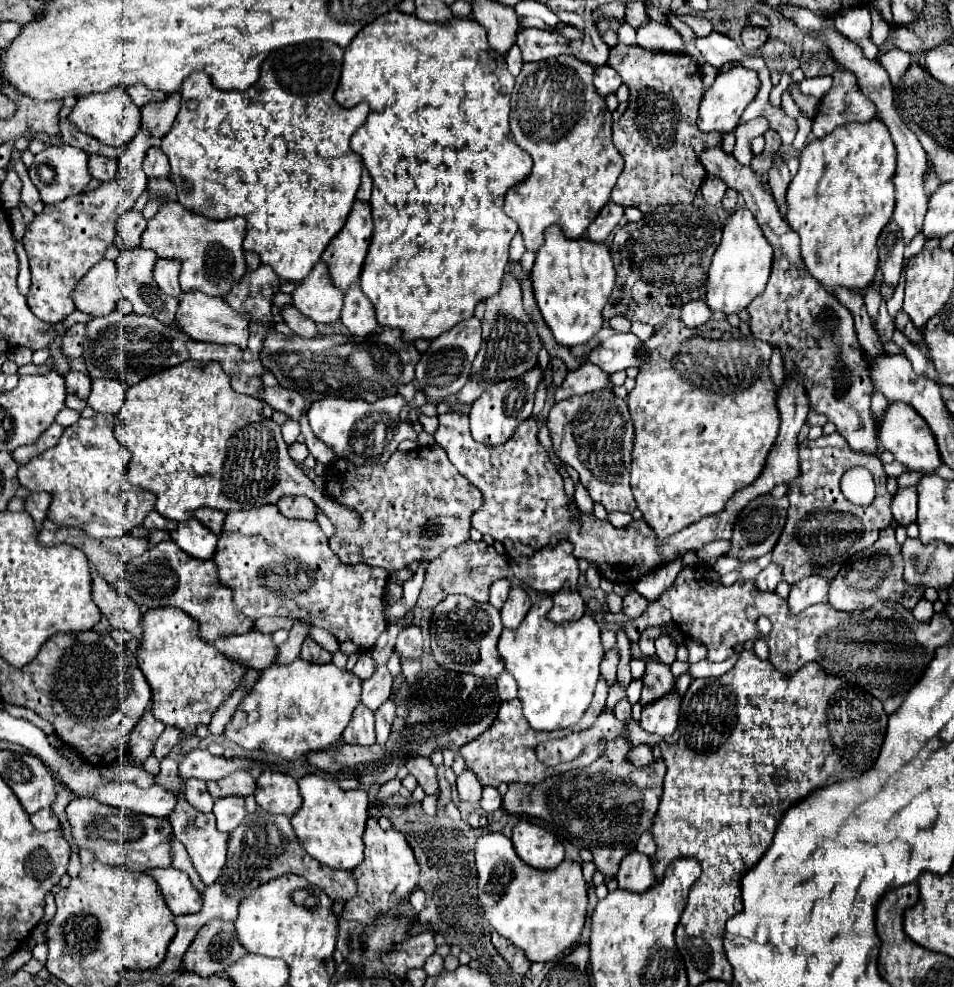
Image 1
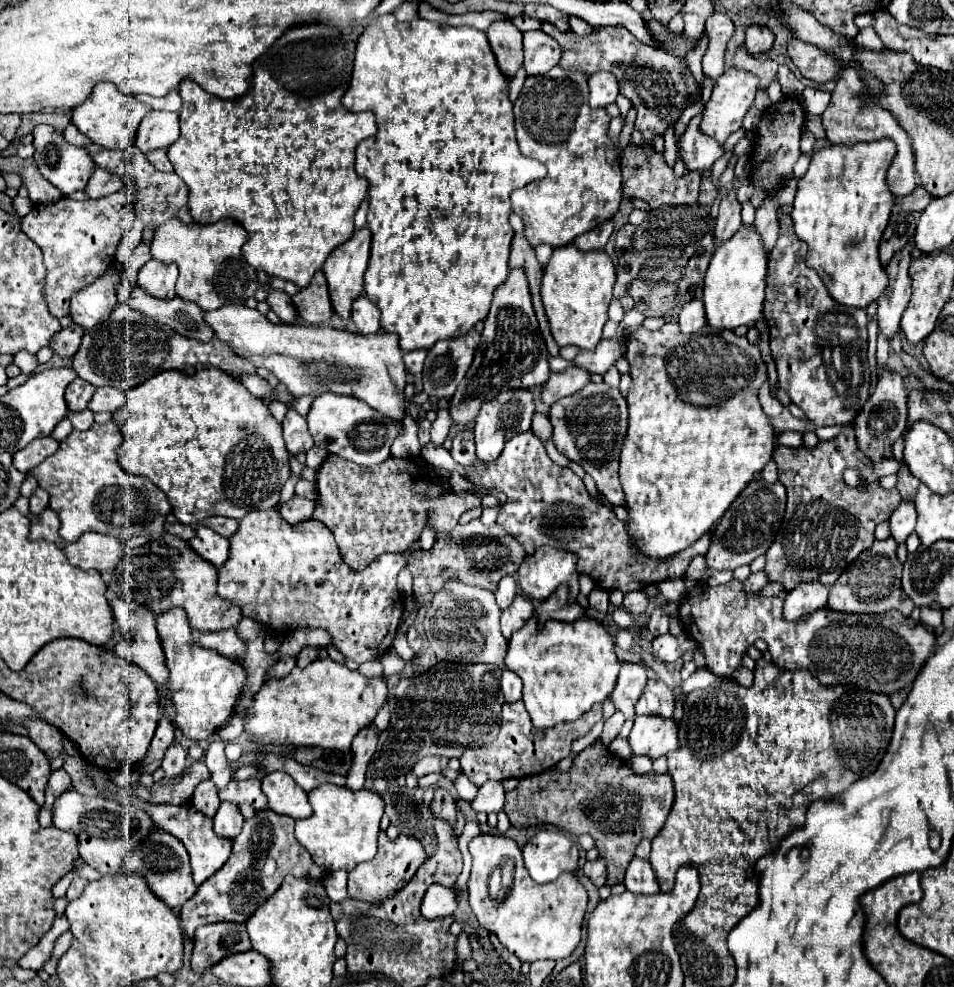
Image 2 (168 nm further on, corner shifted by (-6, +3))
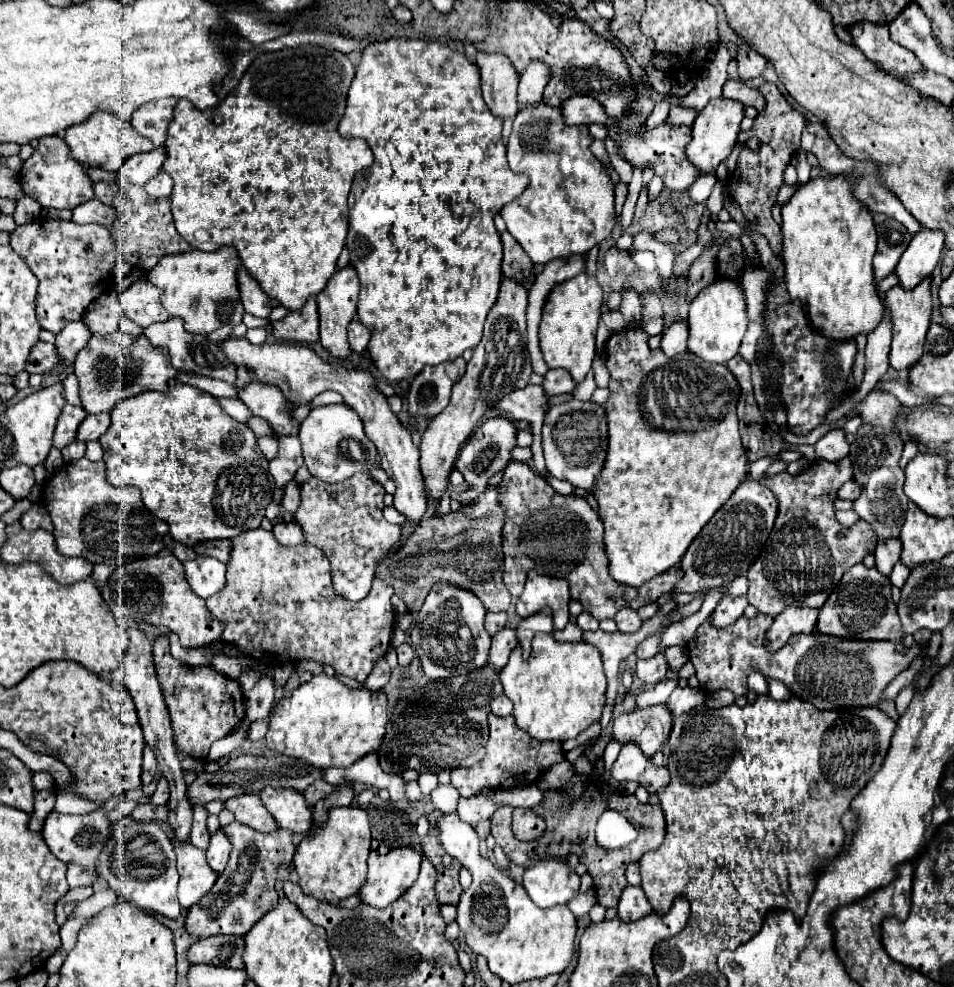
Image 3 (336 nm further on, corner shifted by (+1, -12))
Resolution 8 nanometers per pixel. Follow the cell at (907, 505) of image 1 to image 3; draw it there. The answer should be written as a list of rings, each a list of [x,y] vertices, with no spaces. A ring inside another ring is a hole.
[[[890,538],[890,540],[882,540],[876,544],[874,550],[874,558],[876,558],[876,570],[882,572],[884,576],[888,576],[894,568],[894,564],[900,560],[900,550],[902,544],[898,538]]]

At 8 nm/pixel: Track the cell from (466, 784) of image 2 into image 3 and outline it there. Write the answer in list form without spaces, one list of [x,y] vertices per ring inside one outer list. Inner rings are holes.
[[[440,784],[430,794],[430,802],[440,812],[454,812],[456,810],[456,804],[458,804],[458,798],[460,798],[458,796],[458,790],[452,784]]]

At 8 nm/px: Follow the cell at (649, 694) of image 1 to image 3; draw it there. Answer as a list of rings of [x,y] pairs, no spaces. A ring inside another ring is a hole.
[[[666,704],[636,708],[630,714],[620,714],[614,720],[612,740],[620,744],[636,744],[644,756],[654,756],[668,742],[672,714]]]

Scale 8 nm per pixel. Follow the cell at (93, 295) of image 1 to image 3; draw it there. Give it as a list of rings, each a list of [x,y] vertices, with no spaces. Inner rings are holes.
[[[82,320],[70,322],[62,328],[60,334],[56,334],[56,348],[58,348],[58,356],[62,356],[62,366],[72,366],[74,356],[88,344],[90,340],[90,332],[86,328],[86,324]]]

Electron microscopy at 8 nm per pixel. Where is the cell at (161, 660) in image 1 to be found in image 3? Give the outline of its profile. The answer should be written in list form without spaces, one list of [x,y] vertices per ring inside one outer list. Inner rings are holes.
[[[164,636],[154,640],[152,654],[154,654],[156,676],[162,686],[164,702],[170,712],[174,742],[178,750],[182,750],[192,758],[202,758],[202,760],[208,758],[212,742],[226,738],[230,732],[234,732],[246,716],[242,690],[238,682],[224,678],[212,666],[188,668],[180,664],[174,656],[170,656],[170,644]]]

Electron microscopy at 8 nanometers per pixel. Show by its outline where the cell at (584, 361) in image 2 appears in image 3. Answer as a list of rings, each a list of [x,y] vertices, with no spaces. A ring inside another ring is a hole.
[[[562,368],[558,370],[548,370],[544,374],[544,384],[542,388],[546,390],[546,396],[556,396],[556,394],[568,394],[576,388],[576,382],[570,380],[570,374]]]

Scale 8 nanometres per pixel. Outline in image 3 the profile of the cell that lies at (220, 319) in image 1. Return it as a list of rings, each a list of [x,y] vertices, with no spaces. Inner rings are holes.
[[[246,338],[240,340],[226,340],[222,344],[222,350],[226,356],[238,366],[246,364],[254,370],[254,376],[262,384],[274,384],[278,386],[286,400],[292,402],[294,406],[308,404],[314,400],[324,390],[334,390],[342,394],[344,402],[352,406],[358,416],[362,418],[364,432],[366,436],[376,444],[380,464],[386,470],[386,474],[396,482],[396,492],[394,492],[394,508],[406,516],[408,522],[420,522],[424,512],[426,512],[426,498],[424,498],[424,482],[420,474],[420,464],[418,464],[418,448],[412,444],[410,432],[398,422],[396,414],[390,410],[386,396],[378,392],[374,378],[370,372],[360,370],[360,368],[344,368],[340,364],[330,364],[322,360],[314,350],[302,344],[288,344],[288,342],[276,342],[276,344],[260,344],[254,346]]]

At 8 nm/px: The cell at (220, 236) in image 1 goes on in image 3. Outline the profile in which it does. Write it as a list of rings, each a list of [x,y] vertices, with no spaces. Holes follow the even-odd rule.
[[[220,248],[216,252],[190,250],[184,254],[164,256],[150,272],[148,280],[162,290],[162,306],[172,318],[186,322],[186,332],[208,336],[216,328],[236,326],[242,322],[244,308],[240,302],[236,270],[240,266],[234,248]]]

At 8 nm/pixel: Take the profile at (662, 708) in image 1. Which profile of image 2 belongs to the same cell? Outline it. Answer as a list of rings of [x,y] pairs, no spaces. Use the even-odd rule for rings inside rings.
[[[649,717],[635,719],[629,735],[633,755],[647,755],[657,759],[679,747],[679,723],[673,717]]]

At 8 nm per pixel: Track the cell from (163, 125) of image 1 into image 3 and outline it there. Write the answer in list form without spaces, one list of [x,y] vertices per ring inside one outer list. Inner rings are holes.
[[[154,148],[150,152],[142,152],[136,154],[132,158],[128,158],[122,166],[122,170],[118,172],[120,178],[126,178],[126,182],[136,184],[136,186],[144,186],[146,182],[150,182],[162,168],[162,162],[166,160],[166,152],[164,148]]]

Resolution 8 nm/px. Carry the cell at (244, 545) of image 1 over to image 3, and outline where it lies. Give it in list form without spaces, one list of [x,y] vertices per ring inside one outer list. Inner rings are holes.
[[[262,528],[246,530],[232,542],[234,546],[226,570],[226,586],[222,592],[206,600],[210,614],[224,622],[222,642],[240,648],[246,656],[262,662],[268,668],[276,668],[294,660],[314,660],[334,666],[340,676],[348,676],[358,682],[366,680],[376,660],[386,654],[390,644],[390,634],[394,628],[394,610],[390,598],[394,590],[376,578],[370,594],[364,600],[348,602],[334,592],[330,562],[318,548],[312,548],[310,544],[284,548],[276,542],[272,532]]]

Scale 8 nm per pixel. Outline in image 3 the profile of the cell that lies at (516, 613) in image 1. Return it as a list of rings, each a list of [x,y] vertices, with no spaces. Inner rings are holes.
[[[504,628],[502,632],[498,632],[498,634],[492,638],[490,664],[492,664],[496,670],[502,670],[504,664],[508,662],[510,652],[512,652],[516,646],[518,646],[518,640],[516,640],[516,632],[514,632],[514,630]]]

